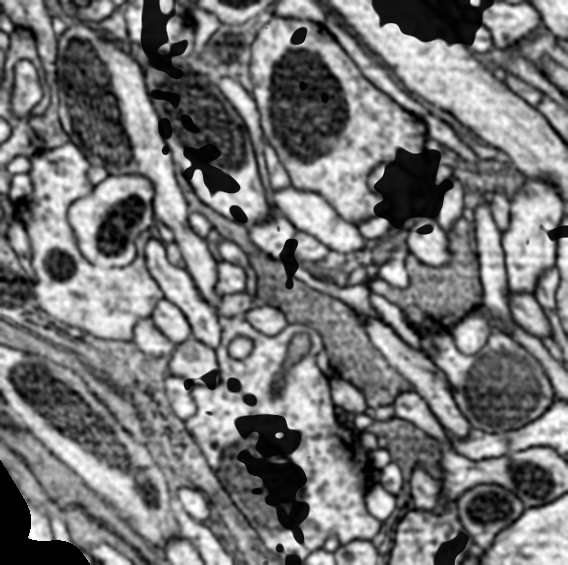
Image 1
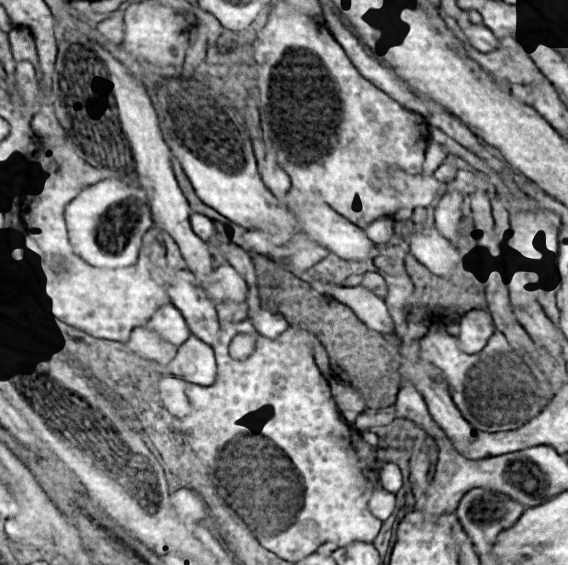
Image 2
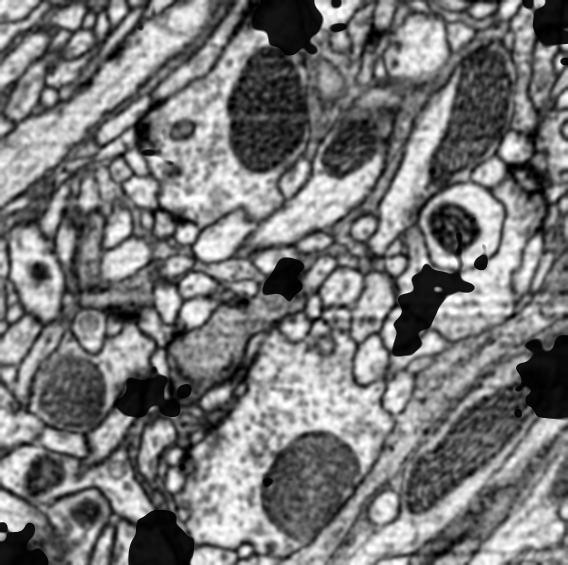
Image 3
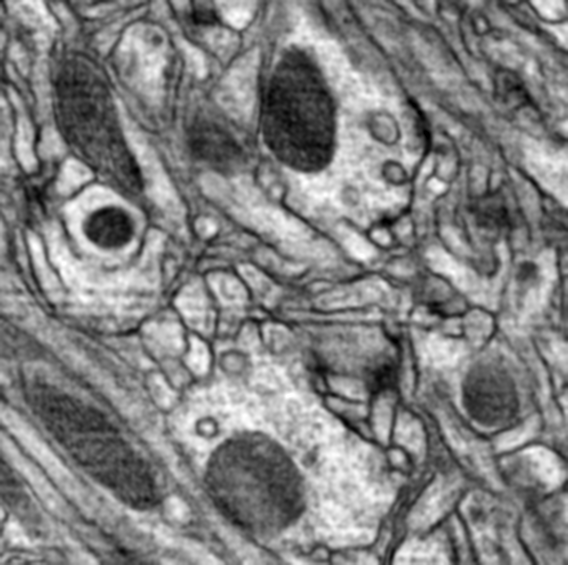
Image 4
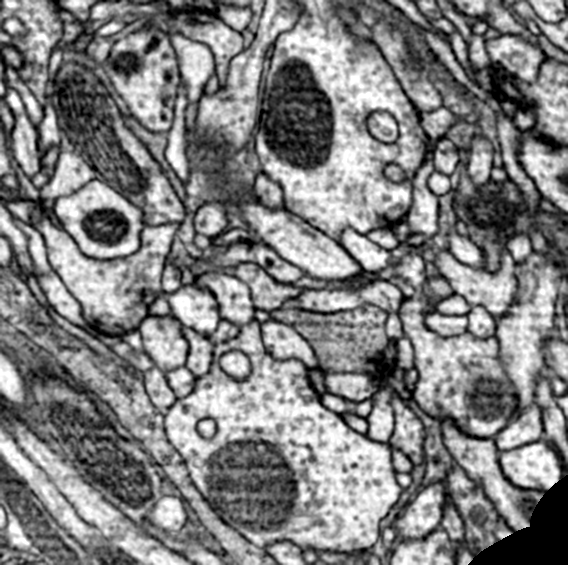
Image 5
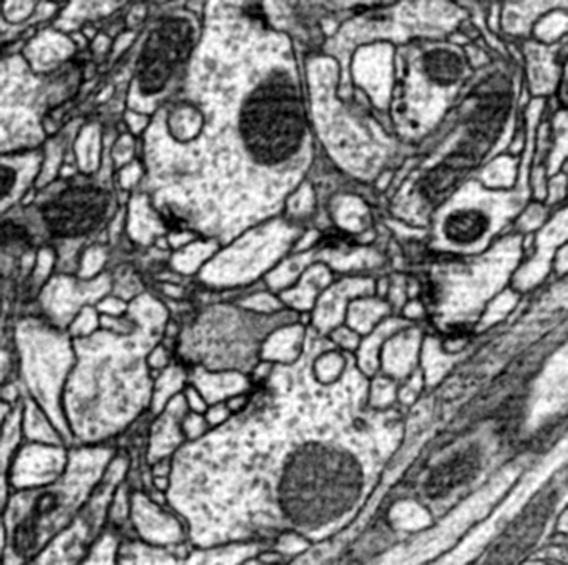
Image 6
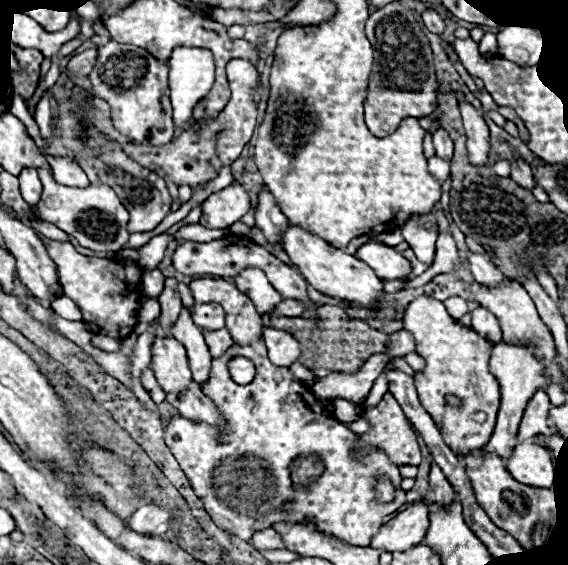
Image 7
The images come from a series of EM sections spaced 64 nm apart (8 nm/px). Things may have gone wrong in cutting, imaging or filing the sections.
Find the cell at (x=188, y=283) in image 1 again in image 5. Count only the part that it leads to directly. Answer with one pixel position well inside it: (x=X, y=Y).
(x=194, y=308)

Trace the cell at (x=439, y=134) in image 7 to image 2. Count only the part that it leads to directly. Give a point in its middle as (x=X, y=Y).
(x=445, y=174)

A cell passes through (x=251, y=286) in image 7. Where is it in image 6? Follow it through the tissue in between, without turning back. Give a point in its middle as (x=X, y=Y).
(x=300, y=298)

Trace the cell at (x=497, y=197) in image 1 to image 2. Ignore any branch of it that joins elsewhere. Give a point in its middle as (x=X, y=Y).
(x=502, y=223)

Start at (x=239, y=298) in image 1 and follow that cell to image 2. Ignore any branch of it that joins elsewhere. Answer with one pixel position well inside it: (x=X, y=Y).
(x=230, y=312)

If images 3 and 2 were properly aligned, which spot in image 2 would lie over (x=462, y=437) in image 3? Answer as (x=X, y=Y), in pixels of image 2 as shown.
(x=105, y=437)

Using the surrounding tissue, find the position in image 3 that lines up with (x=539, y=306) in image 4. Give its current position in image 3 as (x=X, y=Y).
(x=28, y=306)

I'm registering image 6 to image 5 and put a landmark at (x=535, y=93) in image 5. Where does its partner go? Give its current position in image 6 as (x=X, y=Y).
(x=32, y=93)

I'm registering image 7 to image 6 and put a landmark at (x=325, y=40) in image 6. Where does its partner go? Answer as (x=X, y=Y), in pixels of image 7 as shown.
(x=242, y=40)

